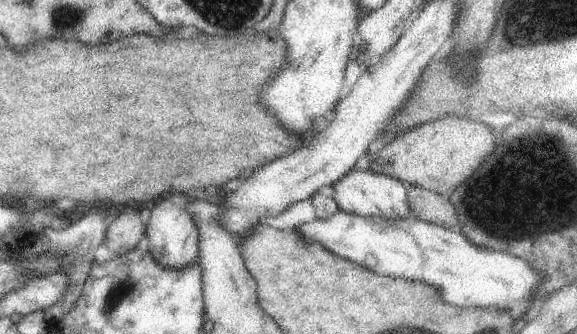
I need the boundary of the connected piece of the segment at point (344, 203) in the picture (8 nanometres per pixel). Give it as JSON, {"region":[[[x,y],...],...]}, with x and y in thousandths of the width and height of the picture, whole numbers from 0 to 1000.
{"region":[[[610,503],[594,521],[584,545],[579,545],[572,563],[584,623],[601,641],[653,647],[653,653],[667,653],[667,659],[712,647],[709,617],[705,617],[704,557],[685,533],[646,521],[640,506],[626,515]]]}

